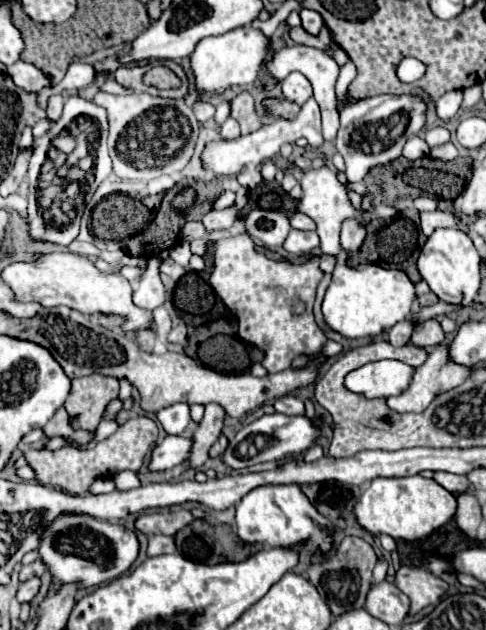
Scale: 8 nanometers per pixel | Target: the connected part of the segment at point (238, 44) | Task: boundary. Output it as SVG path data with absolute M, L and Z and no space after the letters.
M250 25L228 31L218 37L200 39L194 53L190 55L190 71L194 75L196 93L212 97L224 93L232 85L242 85L242 87L250 85L258 77L260 67L264 65L266 51L268 51L268 39Z

